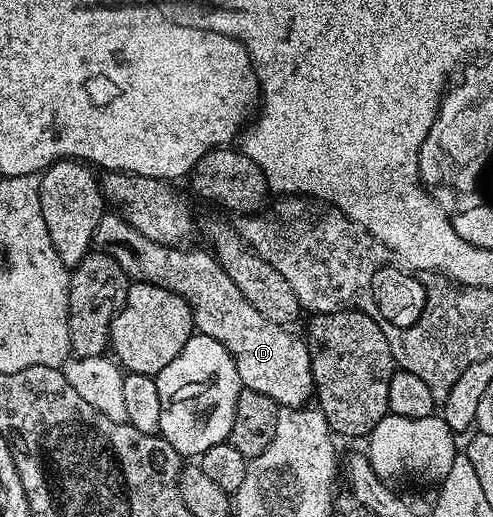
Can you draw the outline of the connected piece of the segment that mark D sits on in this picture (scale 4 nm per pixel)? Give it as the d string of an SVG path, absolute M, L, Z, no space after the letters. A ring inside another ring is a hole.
M114 211L103 212L94 232L93 248L116 259L131 282L147 281L183 297L194 316L195 330L216 339L216 343L230 352L245 388L268 395L268 399L280 407L305 406L311 400L314 380L305 340L299 334L297 337L290 333L294 331L287 326L264 319L264 315L240 295L240 287L228 279L213 252L153 242Z

